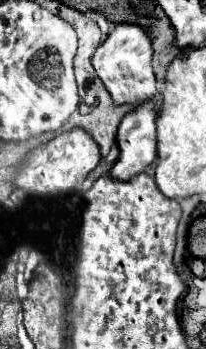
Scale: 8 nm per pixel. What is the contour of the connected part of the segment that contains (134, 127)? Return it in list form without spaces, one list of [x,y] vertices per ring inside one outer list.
[[[152,99],[130,111],[118,129],[120,157],[112,167],[114,179],[132,179],[156,157],[156,119],[160,105]]]

